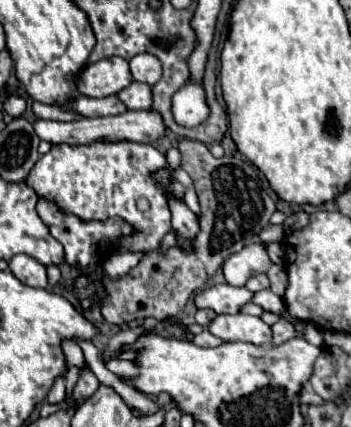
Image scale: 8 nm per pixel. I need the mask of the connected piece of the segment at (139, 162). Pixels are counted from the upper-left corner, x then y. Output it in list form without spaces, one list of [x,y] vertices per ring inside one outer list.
[[[98,141],[90,145],[58,145],[52,147],[46,155],[42,155],[32,171],[26,177],[26,185],[32,187],[38,197],[46,199],[48,203],[54,203],[62,213],[76,215],[82,221],[106,221],[110,217],[122,217],[130,227],[132,235],[122,235],[112,243],[112,253],[126,253],[126,251],[140,251],[148,253],[160,247],[164,235],[170,231],[170,207],[168,197],[174,197],[178,201],[184,199],[184,185],[170,177],[170,181],[164,185],[156,181],[152,175],[160,169],[166,169],[166,157],[150,143],[134,143],[134,141]]]

